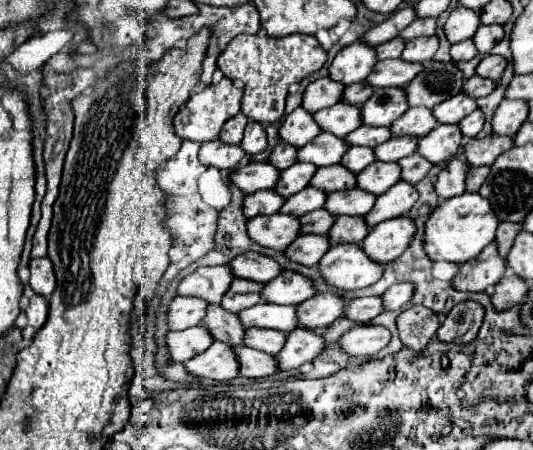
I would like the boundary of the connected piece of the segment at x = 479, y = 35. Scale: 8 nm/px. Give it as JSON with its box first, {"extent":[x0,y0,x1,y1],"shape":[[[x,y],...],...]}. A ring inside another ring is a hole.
{"extent":[472,24,504,56],"shape":[[[492,24],[492,26],[480,26],[472,40],[474,40],[478,52],[484,56],[484,54],[490,54],[490,50],[492,50],[502,38],[504,38],[504,28]]]}

